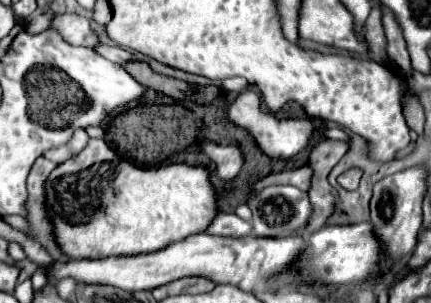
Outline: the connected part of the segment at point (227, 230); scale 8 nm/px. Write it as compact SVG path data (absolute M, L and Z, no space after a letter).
M217 213L211 225L205 229L209 235L223 235L223 237L243 237L249 235L249 223L239 219L235 213Z

